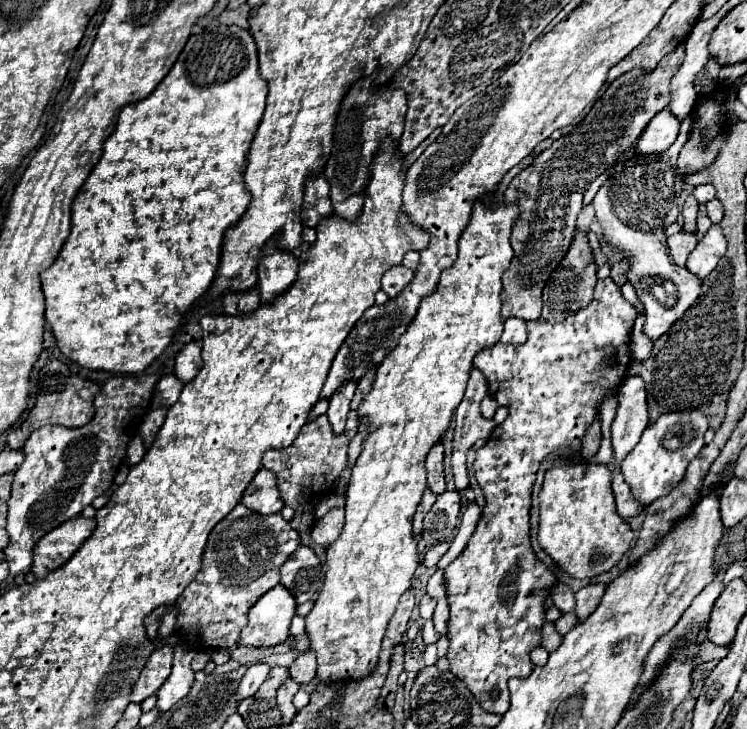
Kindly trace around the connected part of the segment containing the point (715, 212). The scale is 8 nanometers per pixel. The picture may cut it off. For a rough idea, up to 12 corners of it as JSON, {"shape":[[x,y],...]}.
{"shape":[[719,199],[709,201],[707,207],[709,219],[719,223],[723,219],[723,205]]}

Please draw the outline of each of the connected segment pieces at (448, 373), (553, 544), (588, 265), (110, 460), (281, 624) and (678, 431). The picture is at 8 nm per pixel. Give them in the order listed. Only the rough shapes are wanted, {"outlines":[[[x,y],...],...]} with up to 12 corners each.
{"outlines":[[[479,201],[359,405],[369,433],[305,617],[361,681],[419,565],[425,455],[499,341],[519,209]],[[557,459],[539,545],[571,577],[615,567],[633,529],[603,465]],[[575,233],[543,287],[545,321],[565,321],[593,299],[597,265]],[[155,375],[111,377],[79,429],[23,445],[7,501],[13,577],[33,545],[103,495]],[[269,589],[247,613],[239,645],[287,639],[295,597]],[[665,413],[621,463],[647,507],[681,481],[709,417]]]}

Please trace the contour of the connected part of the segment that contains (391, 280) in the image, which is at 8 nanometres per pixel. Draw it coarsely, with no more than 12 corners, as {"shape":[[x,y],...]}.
{"shape":[[403,265],[383,273],[381,289],[397,297],[411,281],[413,271]]}

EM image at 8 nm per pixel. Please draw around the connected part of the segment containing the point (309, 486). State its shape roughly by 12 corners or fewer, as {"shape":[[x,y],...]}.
{"shape":[[327,415],[261,465],[275,473],[289,523],[307,533],[347,469],[347,433]]}

